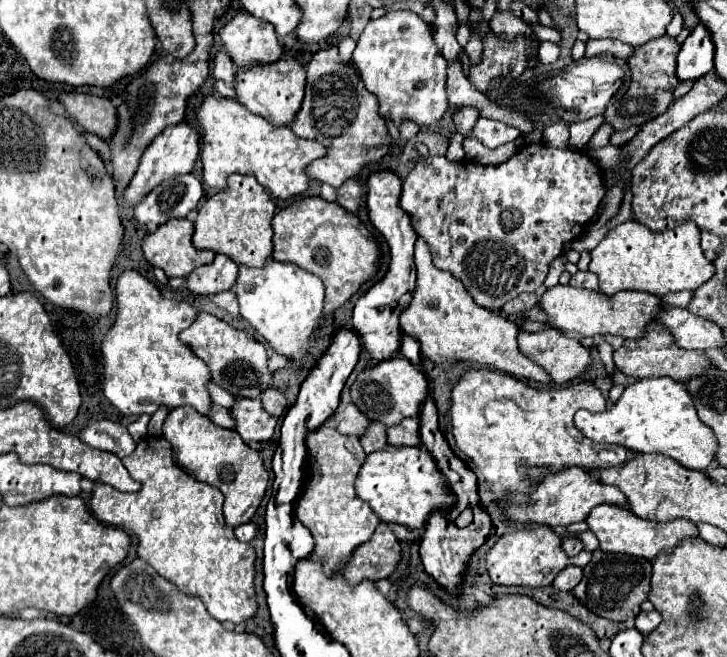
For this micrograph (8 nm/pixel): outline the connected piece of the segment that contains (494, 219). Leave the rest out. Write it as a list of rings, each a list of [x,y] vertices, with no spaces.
[[[527,144],[499,166],[447,162],[443,156],[429,156],[403,180],[399,204],[411,216],[411,226],[417,236],[427,242],[433,254],[433,264],[461,280],[475,304],[487,310],[501,310],[507,302],[503,312],[517,314],[531,310],[539,302],[539,294],[535,290],[543,286],[549,264],[561,256],[567,242],[587,230],[599,210],[603,192],[601,168],[597,168],[585,152]]]

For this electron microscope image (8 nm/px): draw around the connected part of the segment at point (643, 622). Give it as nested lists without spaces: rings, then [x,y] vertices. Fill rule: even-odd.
[[[651,610],[651,612],[641,612],[641,614],[635,618],[635,628],[637,628],[643,636],[647,636],[653,628],[657,628],[659,622],[661,622],[659,612],[655,612],[655,610]]]

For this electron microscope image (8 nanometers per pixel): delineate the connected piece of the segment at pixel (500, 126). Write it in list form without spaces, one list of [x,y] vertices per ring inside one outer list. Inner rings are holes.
[[[479,118],[475,128],[473,128],[471,138],[481,140],[489,148],[497,148],[497,146],[503,146],[507,142],[517,140],[519,134],[521,132],[517,128],[505,126],[503,122],[497,122],[497,120],[491,120],[491,118]]]

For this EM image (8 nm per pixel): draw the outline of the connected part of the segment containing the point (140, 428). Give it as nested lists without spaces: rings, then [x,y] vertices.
[[[139,416],[133,424],[129,424],[129,432],[133,434],[135,442],[139,442],[141,438],[147,436],[147,422],[149,422],[149,416]]]

